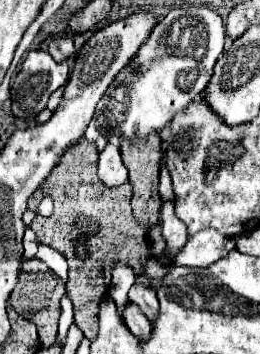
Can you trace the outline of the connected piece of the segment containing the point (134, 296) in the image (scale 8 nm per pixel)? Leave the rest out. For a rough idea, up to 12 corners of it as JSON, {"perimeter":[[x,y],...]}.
{"perimeter":[[134,285],[128,297],[142,309],[150,323],[160,313],[154,289]]}

